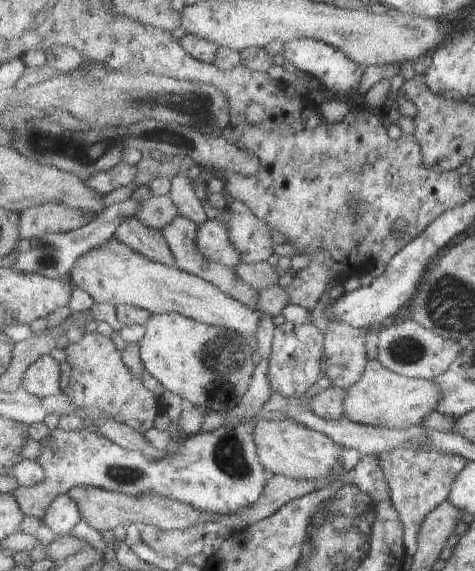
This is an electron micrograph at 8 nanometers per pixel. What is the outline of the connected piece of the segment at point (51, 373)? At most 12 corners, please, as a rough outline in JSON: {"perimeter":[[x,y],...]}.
{"perimeter":[[48,354],[34,362],[23,387],[41,398],[62,391],[62,367]]}

